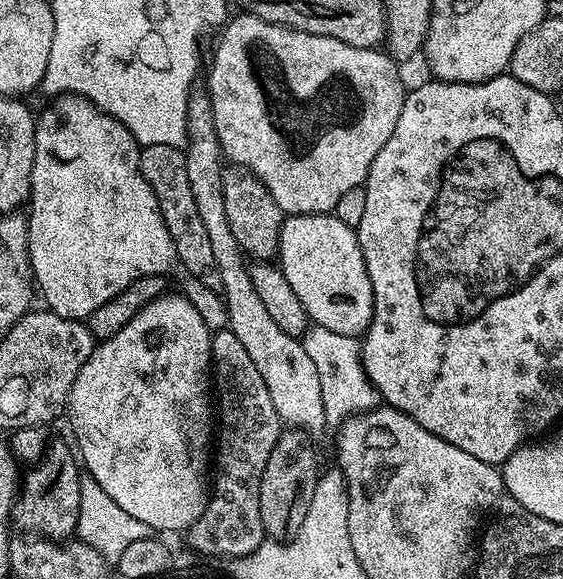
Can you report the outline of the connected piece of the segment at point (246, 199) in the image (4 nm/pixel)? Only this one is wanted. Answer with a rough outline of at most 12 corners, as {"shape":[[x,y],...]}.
{"shape":[[222,168],[224,214],[243,255],[277,256],[284,213],[252,172]]}

